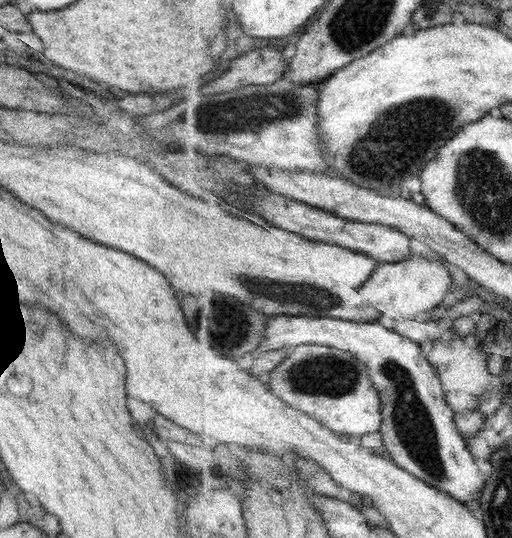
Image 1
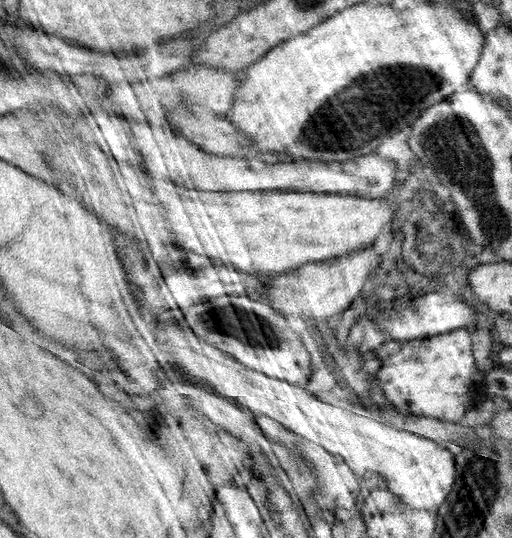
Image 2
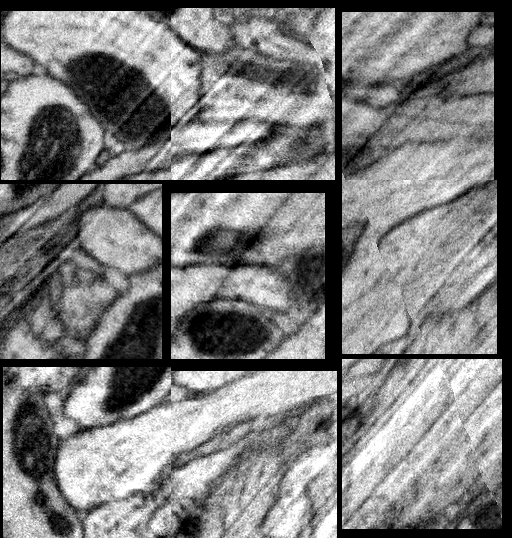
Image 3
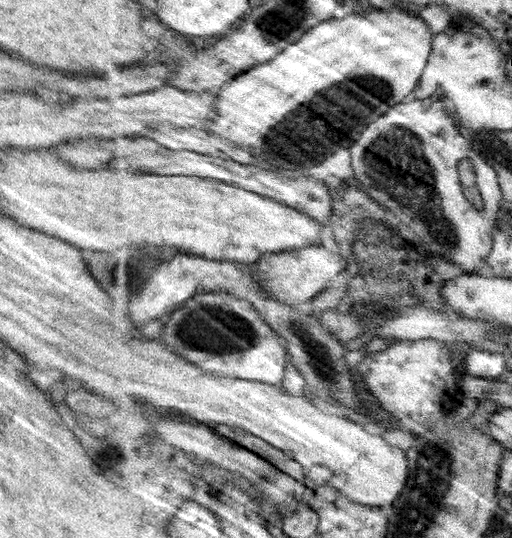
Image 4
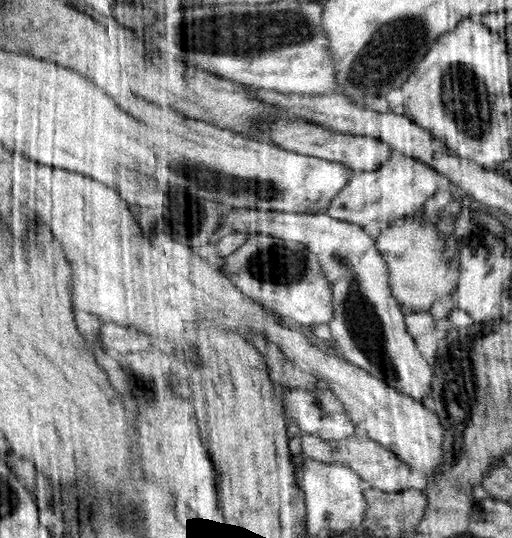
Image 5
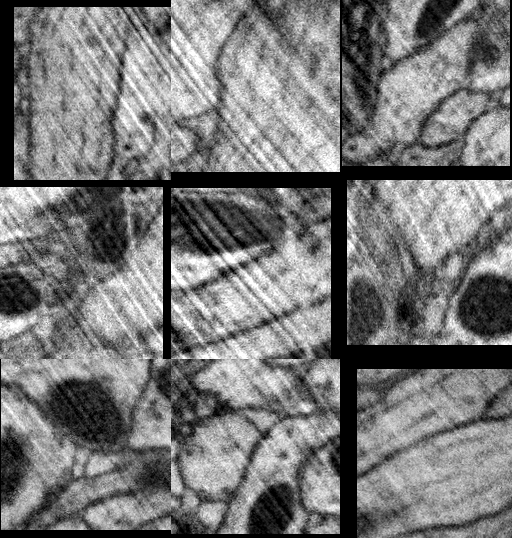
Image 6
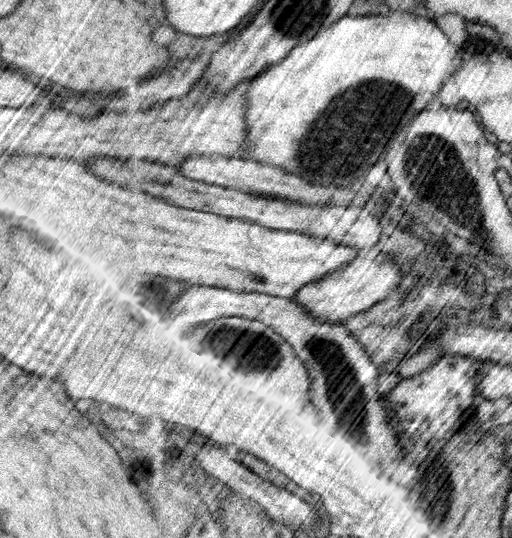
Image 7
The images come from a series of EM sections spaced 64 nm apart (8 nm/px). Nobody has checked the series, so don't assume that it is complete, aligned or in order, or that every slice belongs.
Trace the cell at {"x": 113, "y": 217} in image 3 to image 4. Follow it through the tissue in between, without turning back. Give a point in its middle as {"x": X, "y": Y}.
{"x": 299, "y": 276}

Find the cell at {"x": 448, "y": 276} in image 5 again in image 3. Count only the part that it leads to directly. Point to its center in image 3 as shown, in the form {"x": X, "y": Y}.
{"x": 78, "y": 305}

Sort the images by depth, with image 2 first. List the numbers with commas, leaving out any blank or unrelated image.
2, 4, 7, 3, 1, 5, 6

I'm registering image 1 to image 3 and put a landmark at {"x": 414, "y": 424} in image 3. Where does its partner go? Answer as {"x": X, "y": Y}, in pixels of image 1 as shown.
{"x": 122, "y": 488}

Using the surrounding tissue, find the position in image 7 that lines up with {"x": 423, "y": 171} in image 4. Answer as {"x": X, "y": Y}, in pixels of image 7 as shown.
{"x": 462, "y": 180}

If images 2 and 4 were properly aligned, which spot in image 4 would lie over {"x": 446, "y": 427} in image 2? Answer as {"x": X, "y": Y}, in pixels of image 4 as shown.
{"x": 421, "y": 430}

